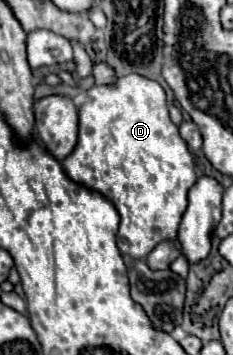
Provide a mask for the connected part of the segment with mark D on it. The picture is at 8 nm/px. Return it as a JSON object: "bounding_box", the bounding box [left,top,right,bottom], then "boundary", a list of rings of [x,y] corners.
{"bounding_box":[62,74,196,260],"boundary":[[[138,74],[122,76],[112,86],[94,86],[88,92],[88,100],[80,108],[80,132],[74,152],[62,162],[64,172],[76,184],[96,190],[108,198],[120,214],[120,228],[116,244],[122,254],[140,260],[148,256],[160,242],[176,240],[180,218],[186,210],[188,190],[196,184],[194,158],[172,124],[166,106],[164,88]]]}

